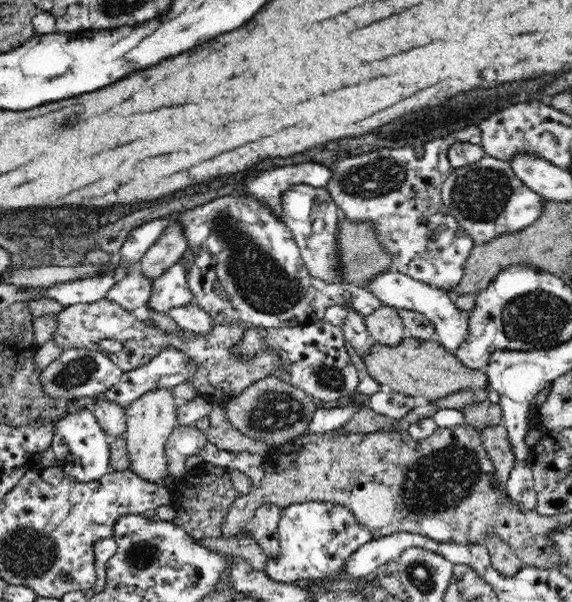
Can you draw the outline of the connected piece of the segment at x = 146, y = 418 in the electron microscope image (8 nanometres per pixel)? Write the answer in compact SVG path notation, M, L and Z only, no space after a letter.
M154 389L125 408L127 429L123 440L126 441L127 455L131 462L130 470L150 484L161 484L172 475L167 466L165 446L170 433L179 427L176 422L177 402L172 389Z

